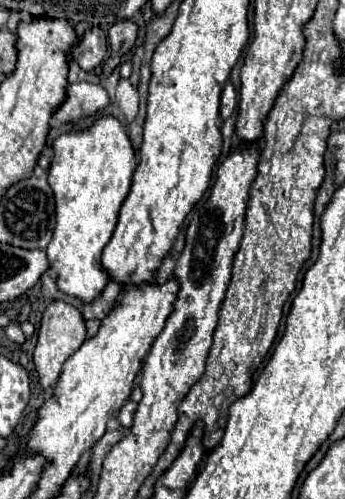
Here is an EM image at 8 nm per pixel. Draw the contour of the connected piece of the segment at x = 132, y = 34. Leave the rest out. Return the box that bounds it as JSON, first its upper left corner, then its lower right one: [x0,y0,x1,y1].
[104,21,138,73]

